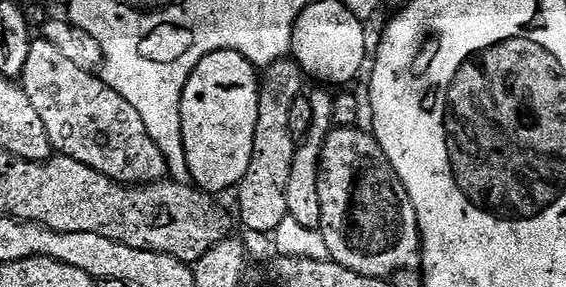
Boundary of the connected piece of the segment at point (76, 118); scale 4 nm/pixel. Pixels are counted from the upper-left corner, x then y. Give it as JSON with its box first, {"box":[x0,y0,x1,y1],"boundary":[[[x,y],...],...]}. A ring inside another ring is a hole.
{"box":[18,39,168,185],"boundary":[[[43,39],[33,40],[18,81],[30,103],[34,103],[34,111],[38,111],[42,118],[46,135],[59,156],[74,159],[122,185],[147,185],[165,180],[168,162],[158,151],[154,139],[150,139],[146,123],[142,123],[142,115],[138,115],[138,111],[134,111],[134,107],[130,107],[130,103],[126,103],[126,99],[122,99],[122,95],[118,95],[118,91],[109,87],[95,72],[70,63],[70,59],[60,54],[54,43]]]}

